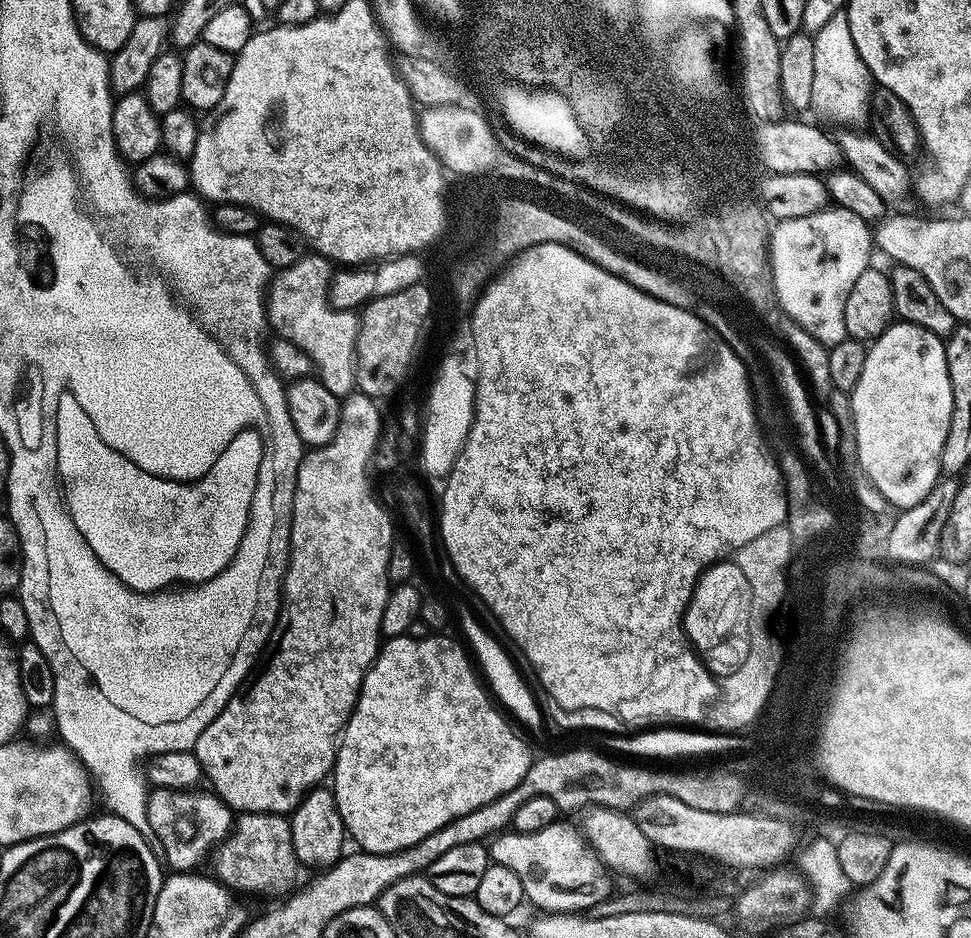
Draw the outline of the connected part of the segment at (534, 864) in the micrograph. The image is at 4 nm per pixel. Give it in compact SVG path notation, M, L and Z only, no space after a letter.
M557 822L534 834L522 834L515 830L505 831L491 841L490 860L493 864L506 866L506 870L514 870L514 874L518 874L518 882L522 882L527 903L541 908L541 913L544 914L584 914L595 904L601 904L603 900L609 899L614 892L611 880L613 877L609 869L577 825L575 828L572 824Z

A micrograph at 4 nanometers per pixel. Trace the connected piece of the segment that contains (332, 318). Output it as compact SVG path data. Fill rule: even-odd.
M305 254L294 266L281 268L271 277L266 289L266 320L277 337L294 342L312 359L314 372L330 390L330 394L341 398L349 396L356 388L356 339L360 321L355 311L344 311L333 308L329 303L329 284L334 273L333 265L326 257L319 254Z

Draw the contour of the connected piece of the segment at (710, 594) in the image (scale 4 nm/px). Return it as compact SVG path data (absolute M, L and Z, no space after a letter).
M719 562L700 576L684 612L684 632L697 653L705 660L708 671L719 678L729 676L747 663L752 654L755 595L748 579L736 574L734 562Z

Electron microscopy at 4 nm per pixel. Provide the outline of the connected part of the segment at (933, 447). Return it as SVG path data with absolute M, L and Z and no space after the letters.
M893 322L888 325L887 330L876 340L871 341L868 353L866 354L866 366L862 366L862 378L858 378L858 386L854 386L851 395L854 420L854 430L857 431L858 440L858 464L866 472L874 486L884 495L889 505L896 507L896 510L903 510L910 506L918 506L930 494L930 490L941 479L940 455L942 446L946 442L946 434L950 430L950 414L952 413L952 391L950 390L950 374L946 370L945 341L935 336L930 330L926 330L917 324L905 324Z

